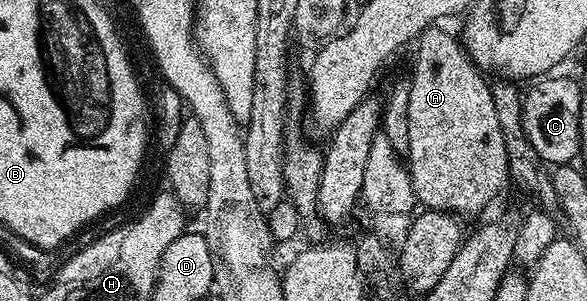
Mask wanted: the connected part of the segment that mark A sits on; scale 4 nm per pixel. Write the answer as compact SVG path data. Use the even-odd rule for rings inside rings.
M435 26L426 29L416 41L418 49L414 52L414 73L408 76L410 93L408 94L408 171L410 173L410 188L416 199L422 203L421 207L426 210L436 212L453 212L459 217L474 216L477 212L482 212L502 191L505 190L506 184L511 183L510 167L508 166L508 154L504 150L504 134L500 134L500 122L496 118L496 106L492 102L490 93L492 84L488 79L485 80L483 73L475 67L470 56L467 55L466 49L462 47L457 35L449 36L445 32L445 27Z

